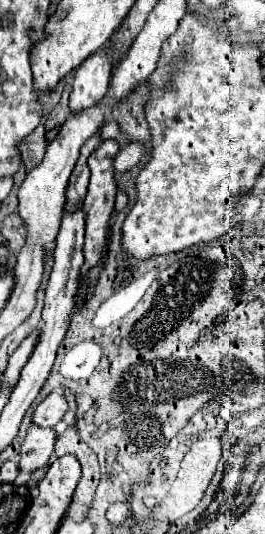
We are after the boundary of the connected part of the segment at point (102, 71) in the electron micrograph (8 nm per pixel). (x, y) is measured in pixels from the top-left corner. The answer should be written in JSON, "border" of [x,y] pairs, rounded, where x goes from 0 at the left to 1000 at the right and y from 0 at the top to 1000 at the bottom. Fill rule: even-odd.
{"border":[[[400,82],[385,94],[332,105],[332,112],[317,112],[317,120],[287,127],[264,176],[272,210],[302,210],[302,202],[340,202],[392,180],[392,172],[408,169],[423,124],[423,94]]]}

